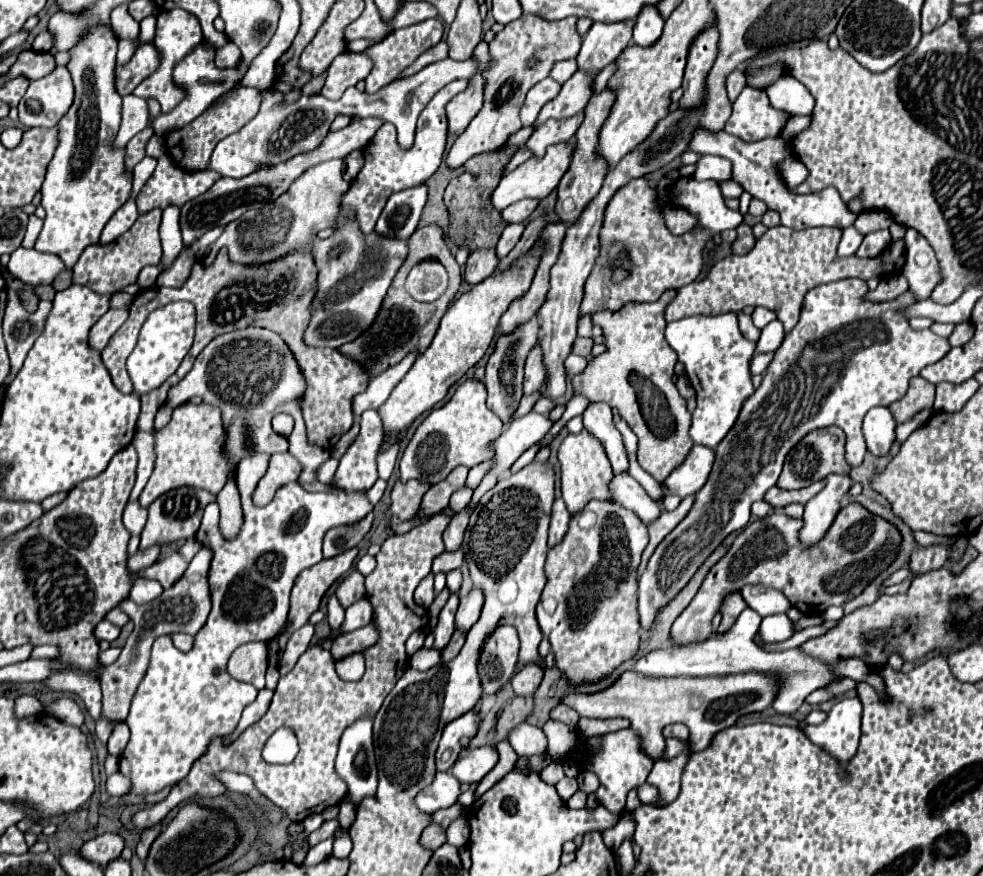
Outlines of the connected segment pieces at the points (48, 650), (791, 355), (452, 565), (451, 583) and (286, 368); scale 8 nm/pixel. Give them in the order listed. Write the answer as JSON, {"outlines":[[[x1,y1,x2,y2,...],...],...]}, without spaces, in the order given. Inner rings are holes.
{"outlines":[[[40,645,33,648,31,658,58,658,61,652,55,646]],[[848,278,816,286,804,296,800,322,786,334,782,346,776,350,772,364,768,366,760,388,746,400,740,412,740,420,736,420,732,432,728,432,728,436,718,444,710,478,696,494,692,512,658,544,648,560,646,570,640,576,638,612,644,630,650,630,658,612,676,598,676,594,692,580,704,560,722,544,722,540,748,524,752,502,760,500,764,492,776,484,784,458,790,448,796,446,796,442,800,442,814,428,836,424,848,436,846,460,850,466,858,466,866,454,866,442,862,438,862,420,866,412,874,406,890,406,892,402,900,400,908,390,910,378,918,376,924,366,942,360,952,348,946,338,936,336,932,330,914,330,908,324,904,310,916,302,916,296,910,290,888,302,870,302,864,298,866,292,868,286,864,280]],[[462,549,456,552,444,551,434,559,432,571,436,575,439,572,449,573,451,570,459,568,465,562,465,554]],[[454,570,454,572,448,574,446,586,448,586,450,594,458,594,460,592,460,586,462,586,462,574,460,574,460,570]],[[246,328,238,332,230,332,224,336,216,336,194,360,194,368,186,374,184,380,180,380,170,392,168,392,168,406,176,408,184,402,188,402,192,396,202,396,204,402,218,406,222,410,224,418,224,430,226,430,226,450,232,456,232,460,240,462,244,456,258,454,258,452,284,452,284,454,272,454,270,466,266,476,258,482,254,490,254,504,266,506,274,492,288,484,288,482,314,482,316,480,316,468,324,462,318,470,318,480,324,484,330,484,338,468,339,460,330,457,328,450,314,448,306,436,306,426,300,410,300,402,306,392,306,378,298,368,298,362,286,342,276,336,272,330,264,328],[238,340,250,340,248,346,238,346],[278,413,288,413,294,418,294,430,292,434,280,436,272,430,272,416]]]}

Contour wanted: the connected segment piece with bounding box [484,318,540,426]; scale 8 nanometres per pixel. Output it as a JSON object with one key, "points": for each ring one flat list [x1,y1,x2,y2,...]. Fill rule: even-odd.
{"points":[[532,318,528,324,524,324,524,328,516,328,516,332,512,336,500,336,494,354,490,356,488,364,486,364,486,376,484,376,484,384,488,390,488,408,508,426,514,418,514,412,520,404,522,398,522,378,524,378,524,360,532,348,532,344,536,344,538,340,538,320]]}

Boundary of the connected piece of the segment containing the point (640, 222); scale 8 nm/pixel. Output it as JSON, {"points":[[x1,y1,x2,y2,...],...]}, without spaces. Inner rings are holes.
{"points":[[644,178,630,180,608,204,604,228,600,232,600,256,586,280,580,316,592,316,602,310,616,312,628,302,654,302,666,290,694,282,704,268,704,246,712,236,714,232,702,226,696,226,686,236,672,236,666,228,656,192],[616,268,628,272,622,282,612,282,612,272]]}

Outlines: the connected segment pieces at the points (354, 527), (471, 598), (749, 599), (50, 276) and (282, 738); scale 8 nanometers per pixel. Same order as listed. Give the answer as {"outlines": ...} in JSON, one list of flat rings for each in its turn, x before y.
{"outlines":[[[370,512,368,516,364,516,362,520,354,522,354,524,346,524,346,526,338,526,338,528,330,528,328,534,324,536,324,558,334,558,338,554,342,554,344,550,354,548,370,530,374,520,374,514]],[[472,585,471,589,460,598,460,608,456,612,456,626,464,630,472,628,472,624,476,624,480,618,482,604,484,604,484,592,478,586]],[[744,586,740,594,742,594,746,606,752,608,754,612,758,612,760,616,784,614,790,608,788,598,768,586]],[[18,248,8,262,8,272,30,284,30,286,38,286,38,284,52,284,54,278,64,270,64,264,60,264,56,260,56,256,42,256,42,264,40,264,40,252,36,250,26,250,26,248]],[[278,728,264,744,262,758,268,764,290,764,298,754,298,742,292,728]]]}

